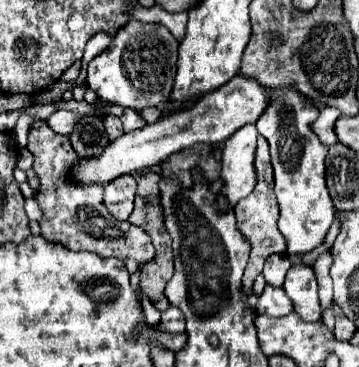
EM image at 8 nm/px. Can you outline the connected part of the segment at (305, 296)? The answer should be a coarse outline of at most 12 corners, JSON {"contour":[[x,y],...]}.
{"contour":[[294,264],[284,292],[306,322],[322,316],[312,266]]}

